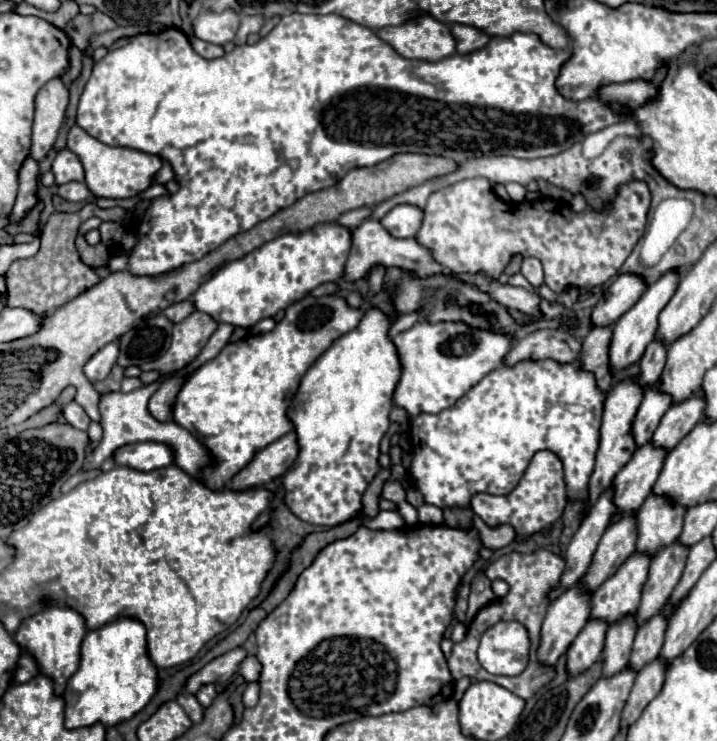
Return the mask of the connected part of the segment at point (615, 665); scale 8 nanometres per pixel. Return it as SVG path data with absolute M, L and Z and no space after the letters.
M627 616L609 628L601 652L603 676L613 676L613 672L621 672L621 668L627 666L635 632L637 632L637 624L633 616Z

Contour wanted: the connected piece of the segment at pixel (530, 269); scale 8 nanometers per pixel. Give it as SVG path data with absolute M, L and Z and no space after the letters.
M525 258L523 266L521 266L521 274L533 284L533 288L539 288L545 278L543 278L543 266L537 258Z

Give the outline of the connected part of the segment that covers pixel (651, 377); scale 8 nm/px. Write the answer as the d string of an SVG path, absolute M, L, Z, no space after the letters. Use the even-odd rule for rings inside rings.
M653 340L647 346L647 350L639 362L639 376L641 376L641 380L645 380L645 390L657 384L657 380L663 372L663 366L665 366L665 354L667 354L667 348L657 340Z

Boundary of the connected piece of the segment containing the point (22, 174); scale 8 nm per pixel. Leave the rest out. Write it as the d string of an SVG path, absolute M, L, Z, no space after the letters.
M29 156L21 170L19 170L19 194L17 194L17 202L9 214L9 222L21 222L27 216L27 210L31 210L37 202L39 190L39 164Z

